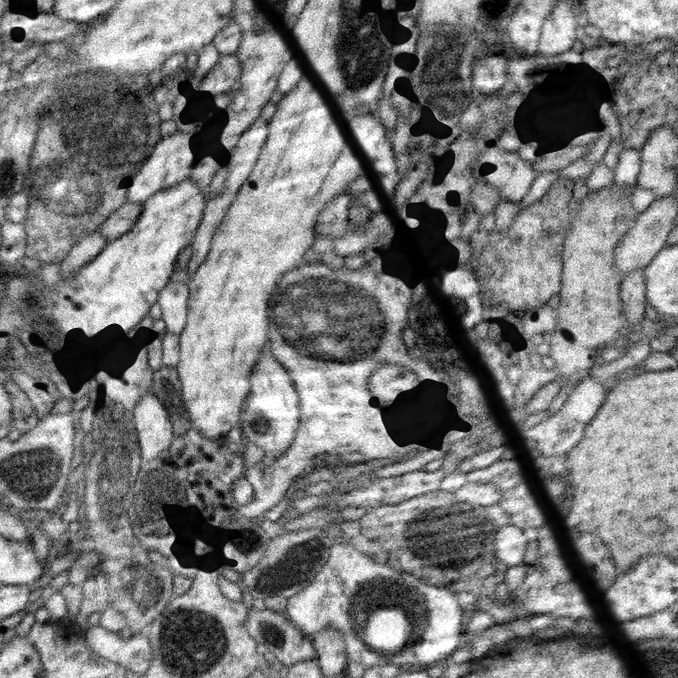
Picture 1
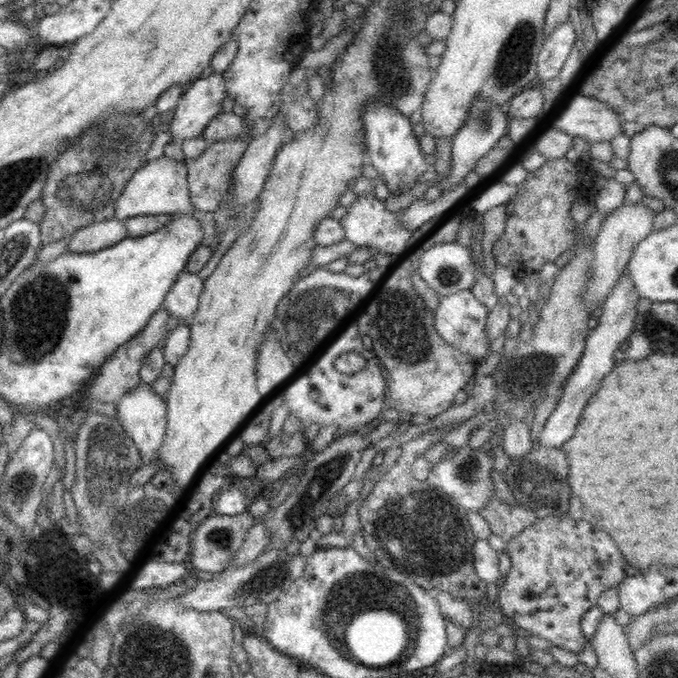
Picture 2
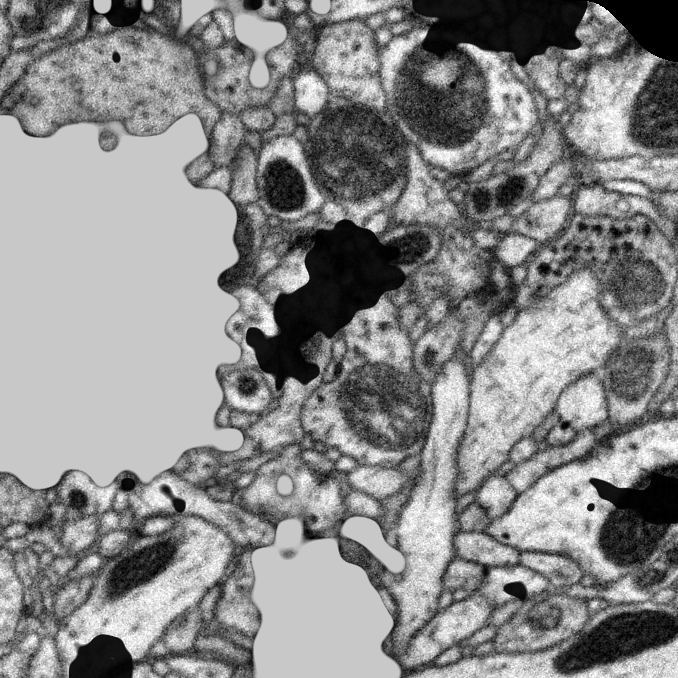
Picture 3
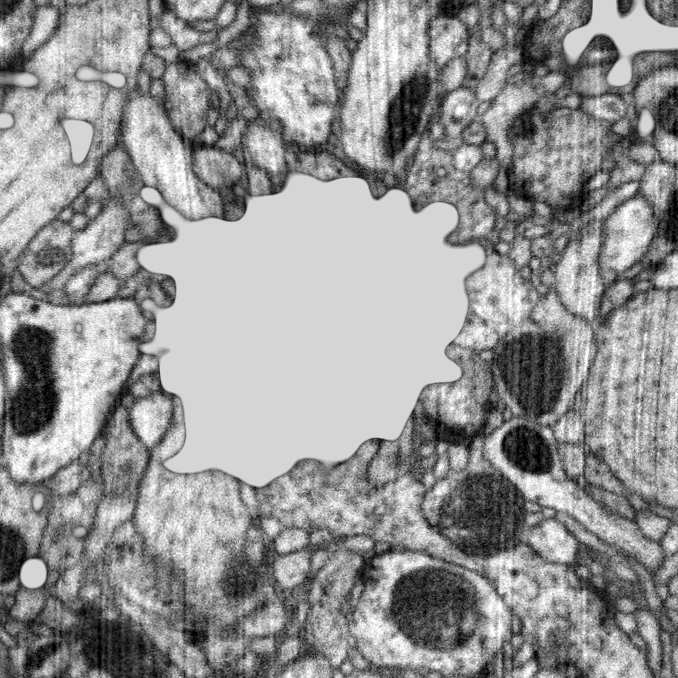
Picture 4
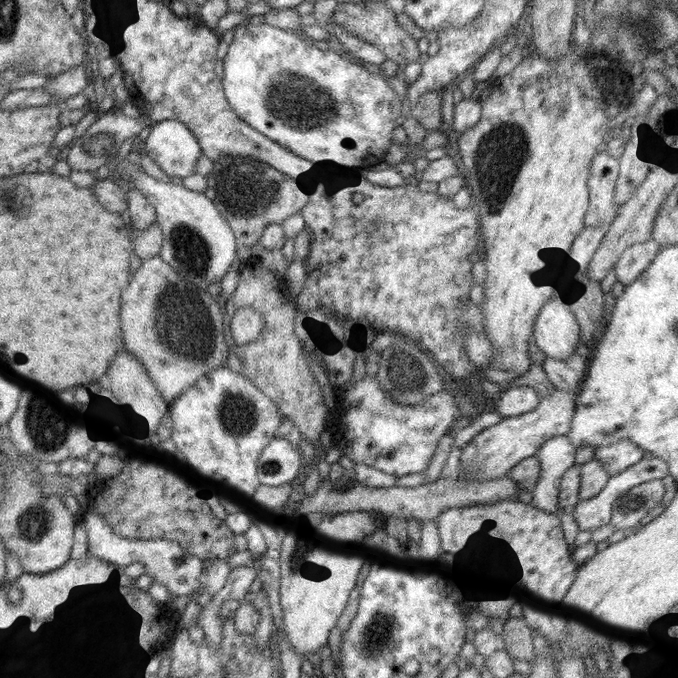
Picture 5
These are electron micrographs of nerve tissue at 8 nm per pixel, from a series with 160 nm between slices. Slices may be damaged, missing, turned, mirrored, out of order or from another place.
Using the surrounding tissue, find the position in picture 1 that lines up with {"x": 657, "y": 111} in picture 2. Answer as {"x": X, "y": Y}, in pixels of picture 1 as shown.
{"x": 676, "y": 125}

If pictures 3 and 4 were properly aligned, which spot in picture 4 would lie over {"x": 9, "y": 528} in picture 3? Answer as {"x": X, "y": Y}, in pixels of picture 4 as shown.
{"x": 555, "y": 9}

